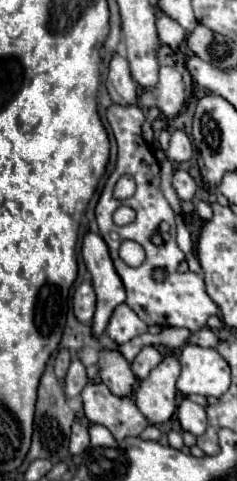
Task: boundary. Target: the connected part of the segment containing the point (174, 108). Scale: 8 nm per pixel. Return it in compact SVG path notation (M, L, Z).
M162 66L156 88L146 90L140 96L140 100L148 108L158 106L162 114L166 114L168 118L174 118L186 102L186 88L182 82L182 74L172 66Z

